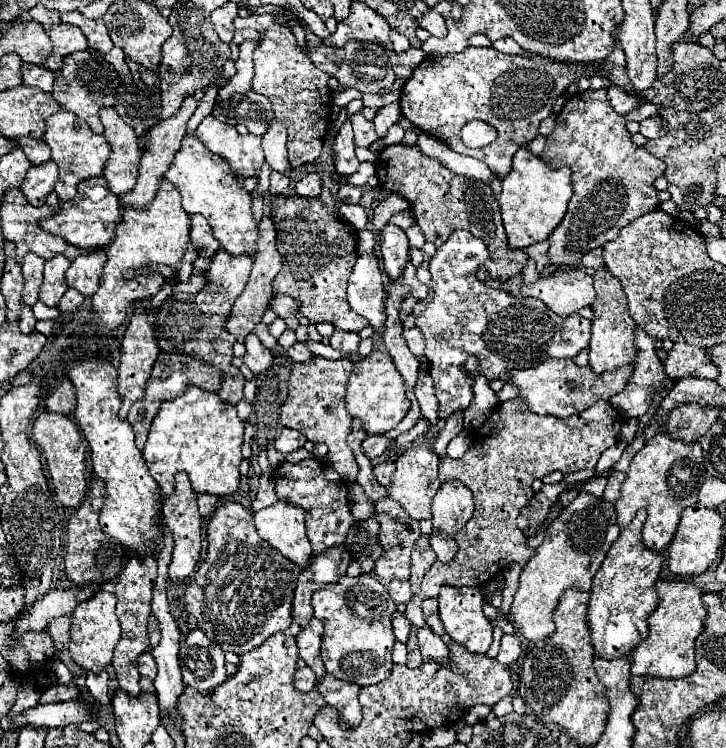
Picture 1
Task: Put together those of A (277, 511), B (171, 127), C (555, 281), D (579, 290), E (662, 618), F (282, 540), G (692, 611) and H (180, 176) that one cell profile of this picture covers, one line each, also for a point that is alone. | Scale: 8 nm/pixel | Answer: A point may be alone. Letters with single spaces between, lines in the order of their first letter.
A F
B
C D
E G
H

